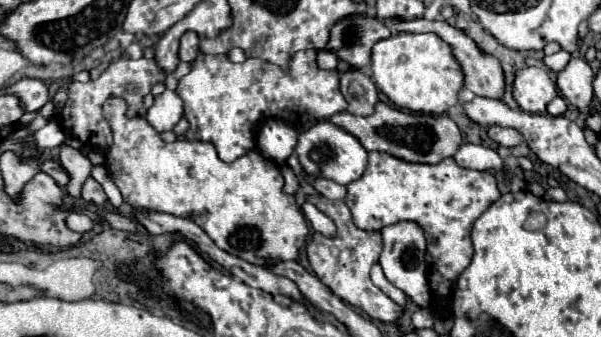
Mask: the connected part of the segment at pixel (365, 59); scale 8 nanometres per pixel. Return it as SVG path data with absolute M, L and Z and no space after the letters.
M347 16L333 26L327 50L333 50L353 68L367 68L371 64L373 44L389 36L389 28L375 16Z

